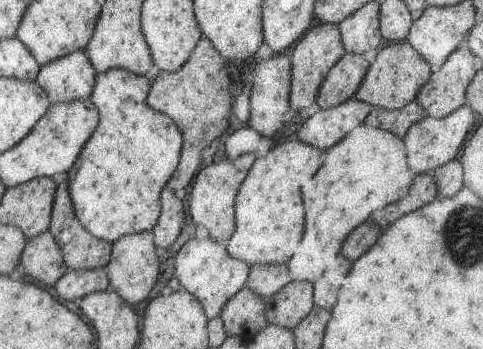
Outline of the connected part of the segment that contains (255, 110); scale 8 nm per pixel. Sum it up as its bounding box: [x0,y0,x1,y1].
[247,52,290,138]

